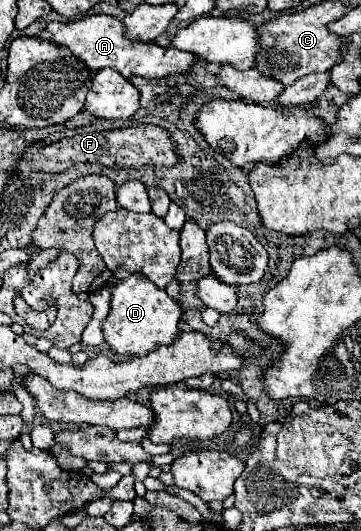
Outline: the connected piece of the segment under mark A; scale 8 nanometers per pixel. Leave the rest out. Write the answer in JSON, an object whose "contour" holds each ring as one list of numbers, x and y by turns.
{"contour":[[85,16,73,22,49,22,47,28,39,34,43,40,51,40,55,44,67,46,77,58,81,58,91,70,113,68,121,72,125,78,143,76,143,78,167,78,171,74,189,72,197,62,197,56,191,52,183,52,177,48,163,48,155,42,131,40,125,36,125,26,121,20,113,16]]}

